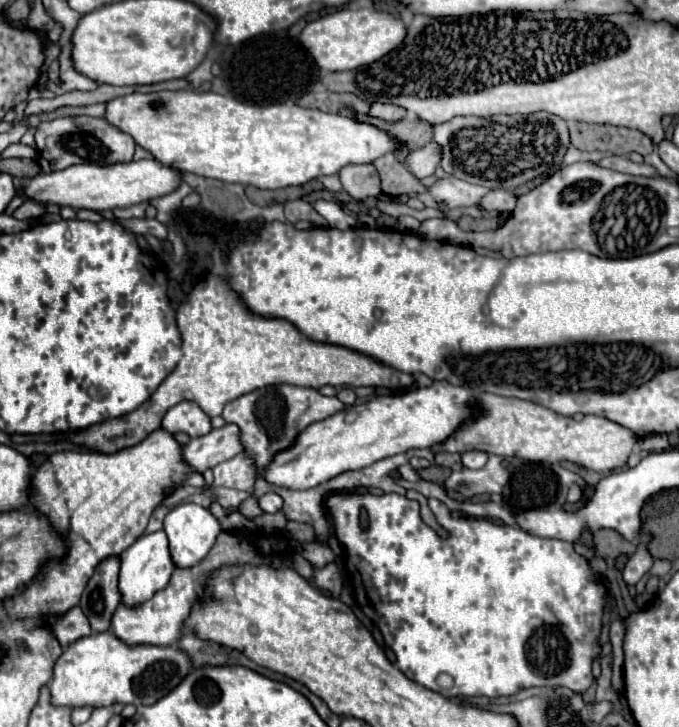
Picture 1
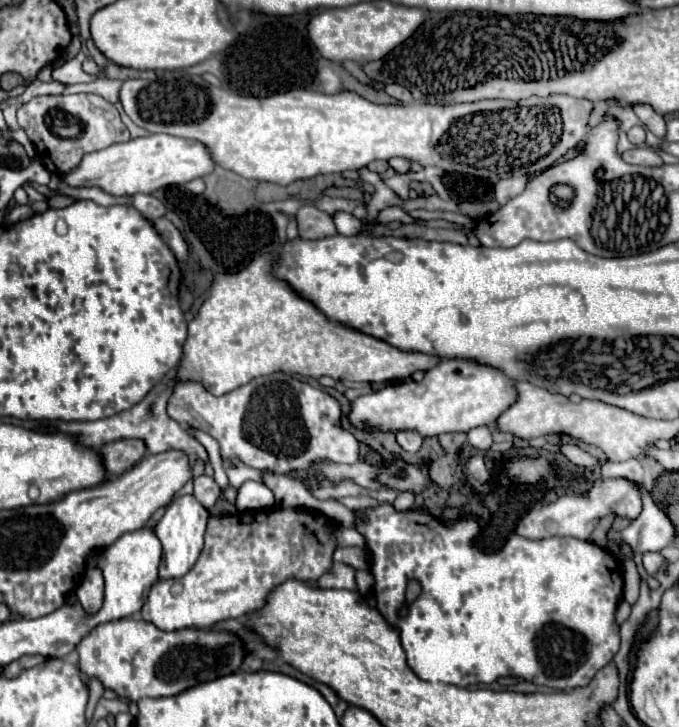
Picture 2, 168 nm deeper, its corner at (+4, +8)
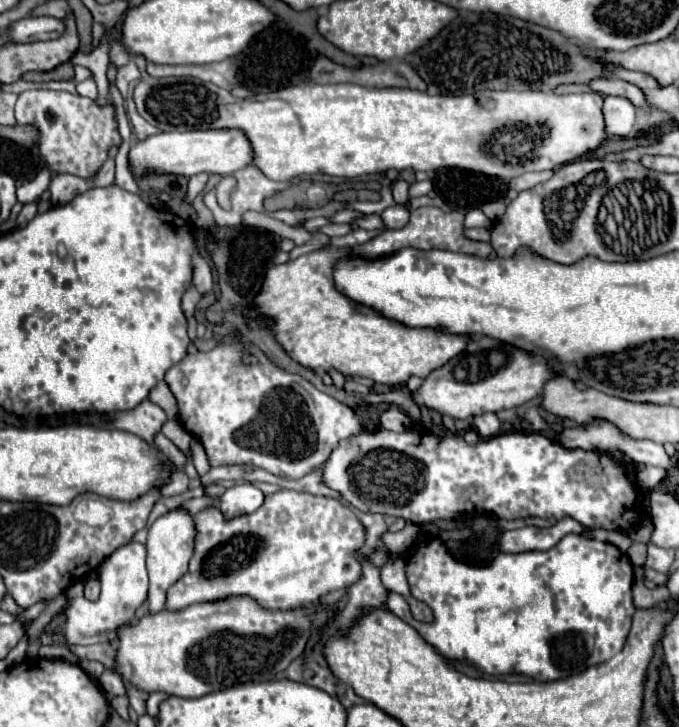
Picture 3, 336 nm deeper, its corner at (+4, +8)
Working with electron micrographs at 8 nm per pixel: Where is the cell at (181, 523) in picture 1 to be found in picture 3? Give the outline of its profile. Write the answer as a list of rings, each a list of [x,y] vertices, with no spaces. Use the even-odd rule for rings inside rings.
[[[174,509],[168,511],[166,515],[158,517],[152,527],[148,529],[148,541],[146,541],[146,565],[148,565],[148,577],[150,577],[150,591],[148,591],[148,601],[150,601],[150,613],[158,613],[166,609],[166,591],[170,585],[174,585],[186,571],[188,571],[188,561],[194,553],[194,521],[192,515],[186,513],[184,509]]]

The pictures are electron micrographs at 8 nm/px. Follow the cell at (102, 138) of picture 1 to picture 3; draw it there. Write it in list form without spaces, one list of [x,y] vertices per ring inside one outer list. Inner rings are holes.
[[[22,91],[16,101],[16,121],[40,129],[40,153],[56,173],[70,173],[84,179],[92,177],[96,169],[102,167],[112,145],[122,143],[112,105],[98,107],[96,101],[68,91]]]

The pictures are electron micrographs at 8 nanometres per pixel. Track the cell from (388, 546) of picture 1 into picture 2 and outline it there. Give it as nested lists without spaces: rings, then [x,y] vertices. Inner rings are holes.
[[[390,503],[356,513],[354,529],[366,539],[370,553],[376,609],[400,633],[406,663],[424,681],[468,687],[490,685],[498,677],[520,677],[550,689],[570,691],[588,685],[618,651],[614,611],[622,595],[622,567],[612,553],[590,541],[528,539],[514,533],[504,549],[488,555],[474,545],[474,537],[480,533],[476,519],[444,525],[426,507],[396,511]],[[412,579],[422,585],[422,591],[408,603],[406,587]]]

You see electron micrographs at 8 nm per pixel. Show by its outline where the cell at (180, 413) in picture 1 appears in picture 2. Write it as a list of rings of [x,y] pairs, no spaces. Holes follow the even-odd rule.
[[[274,373],[270,377],[258,377],[250,383],[234,389],[232,393],[214,397],[204,393],[200,383],[180,383],[174,387],[168,399],[168,415],[180,425],[192,425],[212,435],[222,449],[222,457],[240,457],[244,465],[260,471],[286,473],[290,469],[306,469],[316,459],[330,459],[334,463],[356,463],[358,461],[358,441],[350,431],[340,427],[340,403],[326,391],[316,389],[292,375]]]

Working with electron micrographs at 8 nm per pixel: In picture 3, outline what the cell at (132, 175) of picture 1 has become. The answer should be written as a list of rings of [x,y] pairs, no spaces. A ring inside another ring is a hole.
[[[206,129],[206,131],[172,131],[148,137],[132,145],[130,149],[130,169],[136,175],[146,171],[156,173],[176,173],[184,177],[192,177],[196,173],[220,173],[232,175],[252,163],[252,145],[242,129]]]

